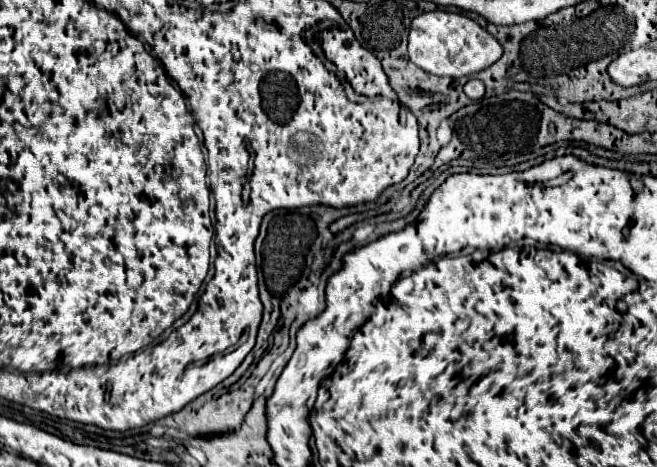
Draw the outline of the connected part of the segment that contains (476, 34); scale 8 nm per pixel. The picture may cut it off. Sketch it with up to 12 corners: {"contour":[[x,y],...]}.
{"contour":[[434,10],[412,20],[408,56],[458,78],[502,56],[472,18]]}

